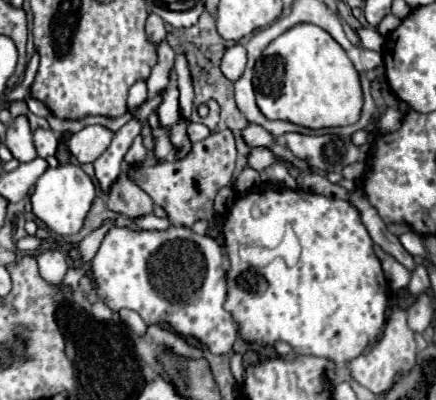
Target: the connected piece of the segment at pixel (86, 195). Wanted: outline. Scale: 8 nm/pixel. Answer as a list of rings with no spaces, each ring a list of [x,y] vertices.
[[[59,165],[57,169],[47,169],[35,183],[35,191],[31,195],[31,207],[33,215],[39,223],[47,225],[49,231],[55,235],[75,235],[81,231],[85,217],[93,205],[95,199],[95,185],[89,179],[89,175],[77,167],[77,165]]]

